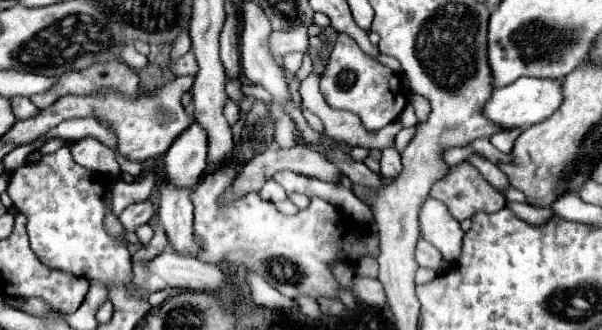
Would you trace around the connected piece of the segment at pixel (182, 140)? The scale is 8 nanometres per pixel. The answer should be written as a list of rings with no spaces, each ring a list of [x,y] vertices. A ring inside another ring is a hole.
[[[193,122],[165,154],[165,180],[177,188],[195,186],[207,168],[207,132]]]

